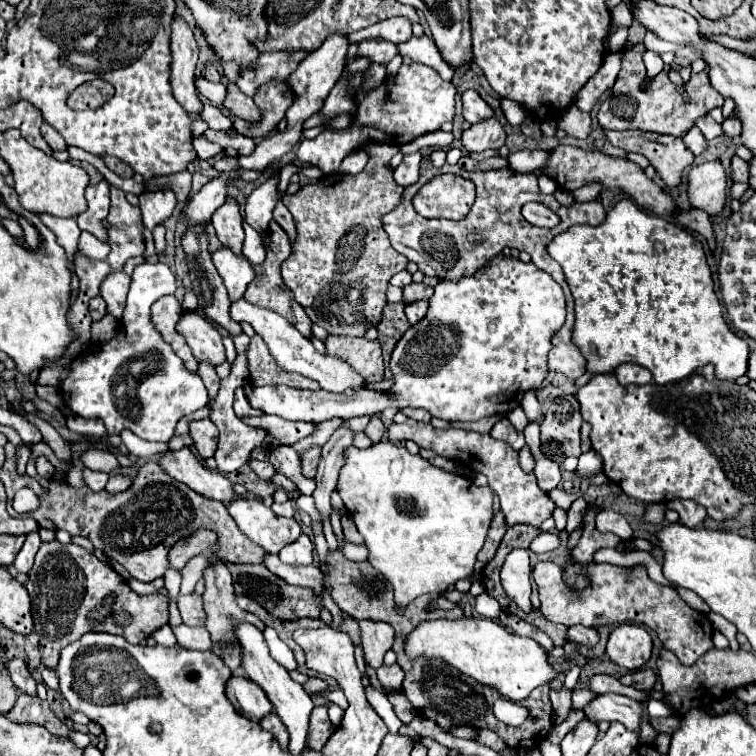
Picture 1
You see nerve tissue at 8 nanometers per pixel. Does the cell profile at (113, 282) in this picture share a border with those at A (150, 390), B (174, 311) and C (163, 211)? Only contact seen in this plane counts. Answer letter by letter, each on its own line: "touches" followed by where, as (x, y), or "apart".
A: touches (126, 296)
B: apart
C: apart

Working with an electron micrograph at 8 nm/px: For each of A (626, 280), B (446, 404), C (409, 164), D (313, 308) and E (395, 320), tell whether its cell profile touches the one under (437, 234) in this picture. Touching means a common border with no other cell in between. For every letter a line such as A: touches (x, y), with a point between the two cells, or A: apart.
A: touches (568, 285)
B: touches (565, 309)
C: touches (419, 173)
D: touches (386, 231)
E: apart

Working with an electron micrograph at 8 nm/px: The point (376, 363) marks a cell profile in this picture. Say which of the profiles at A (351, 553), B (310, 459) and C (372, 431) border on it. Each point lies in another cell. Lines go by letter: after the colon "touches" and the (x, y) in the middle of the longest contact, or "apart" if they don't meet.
A: apart
B: apart
C: apart

